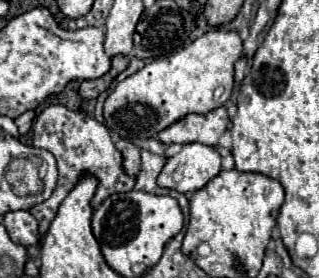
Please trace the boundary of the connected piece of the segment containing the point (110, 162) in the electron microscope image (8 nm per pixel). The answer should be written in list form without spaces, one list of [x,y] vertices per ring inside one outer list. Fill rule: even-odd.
[[[61,104],[45,108],[37,116],[37,120],[33,124],[33,146],[49,150],[57,158],[57,166],[59,166],[59,182],[57,182],[57,188],[55,188],[53,196],[29,210],[39,220],[41,238],[47,234],[47,228],[49,228],[51,220],[55,218],[59,204],[75,188],[75,184],[79,182],[81,176],[91,174],[91,176],[95,176],[99,180],[97,192],[91,198],[93,208],[97,208],[107,196],[111,196],[115,192],[133,190],[135,178],[125,174],[123,156],[119,154],[119,150],[111,142],[111,136],[107,132],[107,128],[101,122],[97,122],[95,118],[91,118],[91,116],[83,114],[83,112],[73,112],[73,110],[69,110],[69,108],[61,106]]]

